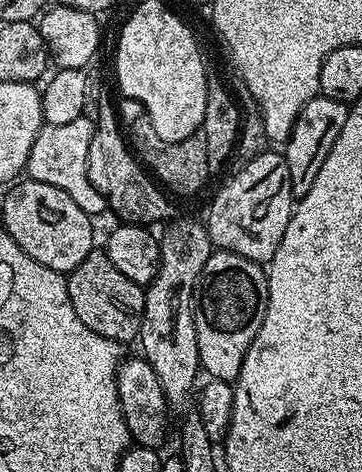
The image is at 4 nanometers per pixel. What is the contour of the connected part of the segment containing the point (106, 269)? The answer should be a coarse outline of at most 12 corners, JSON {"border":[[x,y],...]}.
{"border":[[106,250],[66,272],[69,301],[93,333],[138,340],[144,288]]}

